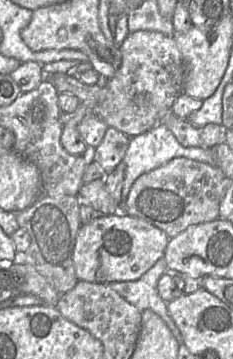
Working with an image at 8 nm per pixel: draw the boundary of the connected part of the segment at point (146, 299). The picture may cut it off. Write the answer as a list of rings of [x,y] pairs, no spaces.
[[[163,256],[135,281],[120,281],[103,284],[107,284],[110,288],[115,290],[126,301],[134,305],[140,312],[147,309],[155,312],[163,319],[173,335],[180,342],[184,342],[178,327],[168,312],[167,302],[159,296],[157,290],[158,281],[167,270],[166,260]]]

